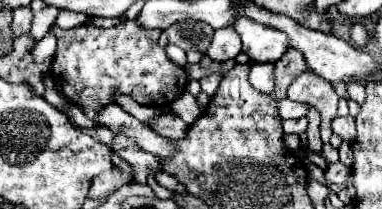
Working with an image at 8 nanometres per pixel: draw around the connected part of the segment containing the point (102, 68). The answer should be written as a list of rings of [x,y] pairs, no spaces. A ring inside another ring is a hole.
[[[125,20],[115,28],[97,28],[85,24],[63,30],[53,28],[57,38],[57,52],[51,62],[51,78],[59,94],[81,106],[87,118],[93,120],[105,104],[115,102],[115,92],[131,96],[143,106],[167,106],[187,90],[187,72],[173,64],[165,48],[157,44],[161,30],[149,30],[137,20]]]

